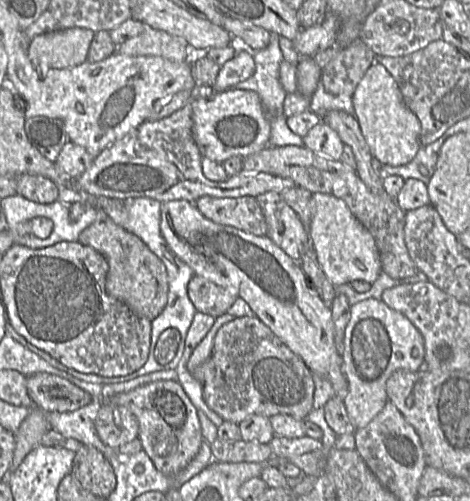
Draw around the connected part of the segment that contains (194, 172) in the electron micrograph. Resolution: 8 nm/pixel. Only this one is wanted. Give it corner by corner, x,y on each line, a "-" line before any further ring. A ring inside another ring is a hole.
196,89
191,99
188,100
182,108
178,109
177,111
175,111
174,113
172,113
171,115
163,119
160,119
157,121
150,121
150,120
143,121
137,127
131,129
128,133
123,135
121,138
117,139
114,143
112,143
110,146
108,146
104,150
102,150
96,157
94,157
92,165
80,177
74,179
73,186
77,190
81,191
87,197
95,197
95,198
107,197
107,198
114,198
114,199
147,197
147,198
155,199
161,203
172,201
172,200
186,200
186,201
195,203
197,199
205,195
216,197
216,198
238,198
238,197
243,197
243,196
251,196
251,197
256,198
257,196
265,192
268,192
268,191
280,193
285,189
293,188
294,186
296,186
295,183
291,179
275,176
275,175
268,174
268,173
240,172
234,176
229,177
227,180
223,182
215,182
215,181
210,181
209,179
207,179
202,172
202,165
201,165
202,156
195,142
193,131
192,131
193,120
192,120
192,103
191,102
195,96
196,96

